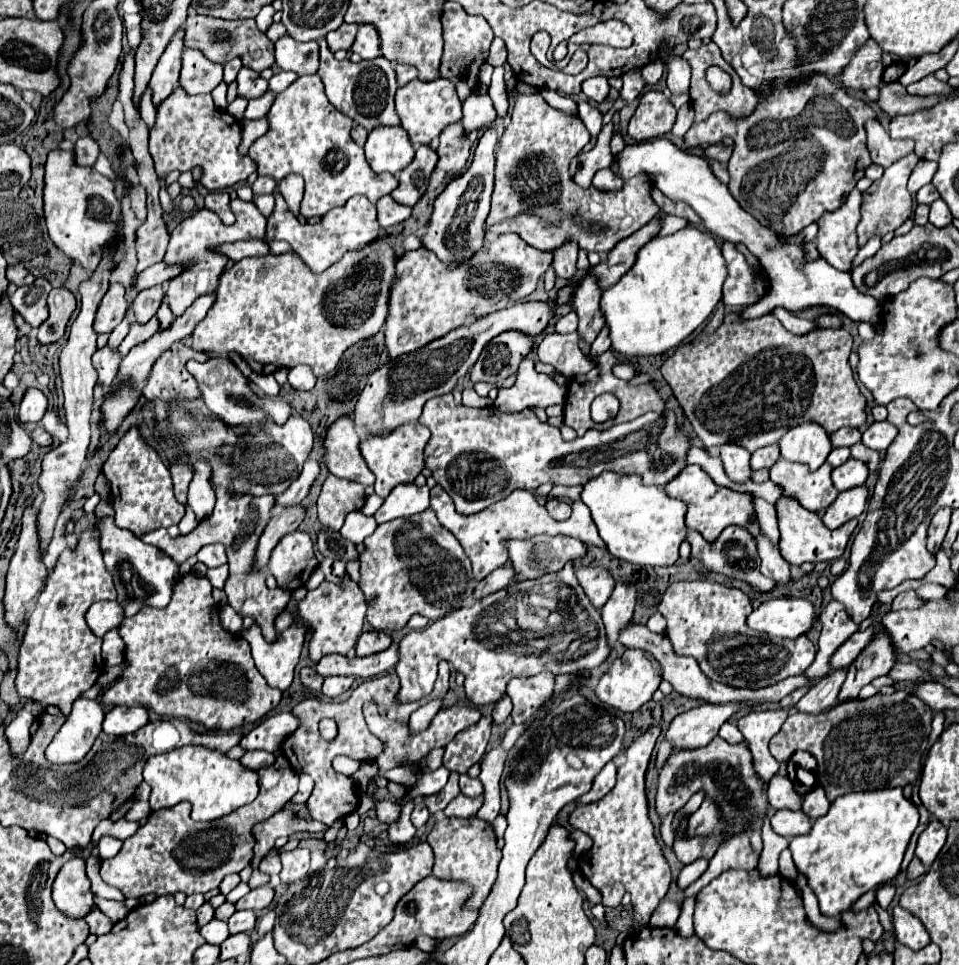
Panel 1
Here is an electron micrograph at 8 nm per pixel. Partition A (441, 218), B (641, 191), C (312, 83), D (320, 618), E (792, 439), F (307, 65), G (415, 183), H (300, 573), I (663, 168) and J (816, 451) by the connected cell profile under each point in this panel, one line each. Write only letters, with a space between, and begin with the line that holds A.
A
B
C
D
E J
F
G
H
I

